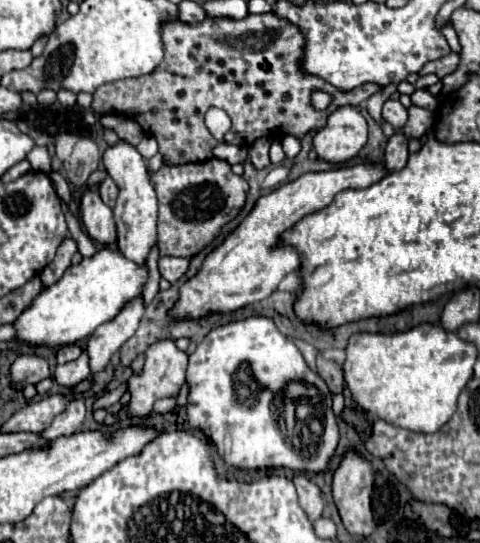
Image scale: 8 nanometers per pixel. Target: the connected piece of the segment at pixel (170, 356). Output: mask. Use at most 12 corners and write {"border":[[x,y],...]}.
{"border":[[174,340],[146,350],[128,380],[128,414],[146,416],[158,398],[176,396],[188,354]]}

